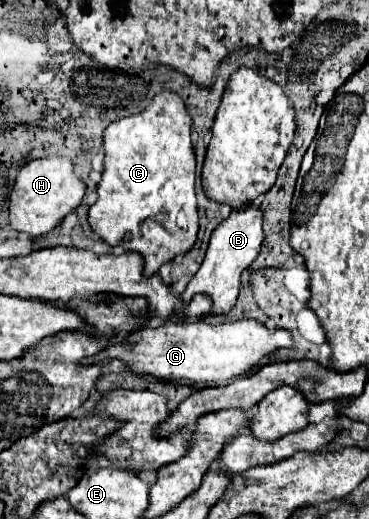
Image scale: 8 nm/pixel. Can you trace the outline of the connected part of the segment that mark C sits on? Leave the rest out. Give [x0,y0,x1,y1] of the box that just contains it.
[88,89,196,275]

